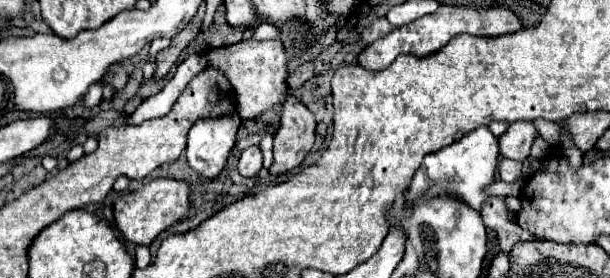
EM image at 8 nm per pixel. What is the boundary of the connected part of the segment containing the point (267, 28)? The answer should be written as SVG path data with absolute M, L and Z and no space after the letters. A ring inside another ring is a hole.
M260 24L256 30L254 30L254 38L256 40L268 40L268 38L278 38L280 36L280 30L272 24Z

